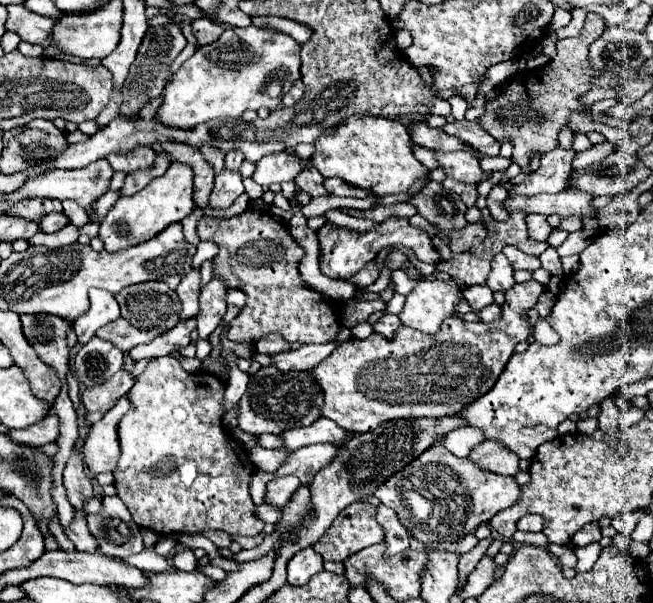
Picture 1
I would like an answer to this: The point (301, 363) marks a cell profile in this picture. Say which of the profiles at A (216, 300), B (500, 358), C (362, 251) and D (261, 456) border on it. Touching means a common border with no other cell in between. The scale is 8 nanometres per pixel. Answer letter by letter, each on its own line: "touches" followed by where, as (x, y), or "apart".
A: apart
B: touches (325, 358)
C: apart
D: apart

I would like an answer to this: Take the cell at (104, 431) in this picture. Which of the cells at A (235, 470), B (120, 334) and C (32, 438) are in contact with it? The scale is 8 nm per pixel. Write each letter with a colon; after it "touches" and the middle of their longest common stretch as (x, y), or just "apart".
A: touches (117, 433)
B: apart
C: apart

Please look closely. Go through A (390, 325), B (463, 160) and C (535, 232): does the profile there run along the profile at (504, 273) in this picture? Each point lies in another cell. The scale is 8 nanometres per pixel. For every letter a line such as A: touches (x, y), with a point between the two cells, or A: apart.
A: apart
B: apart
C: apart

